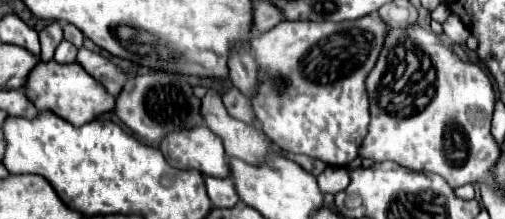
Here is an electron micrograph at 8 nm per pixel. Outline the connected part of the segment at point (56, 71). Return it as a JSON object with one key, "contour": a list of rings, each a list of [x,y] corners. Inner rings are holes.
{"contour":[[[39,61],[29,73],[23,91],[39,111],[51,111],[77,127],[115,107],[115,99],[109,97],[109,93],[105,93],[105,89],[101,89],[101,85],[97,85],[97,81],[93,81],[93,77],[89,77],[89,73],[85,73],[85,69],[81,69],[77,63],[61,65],[57,61]]]}

